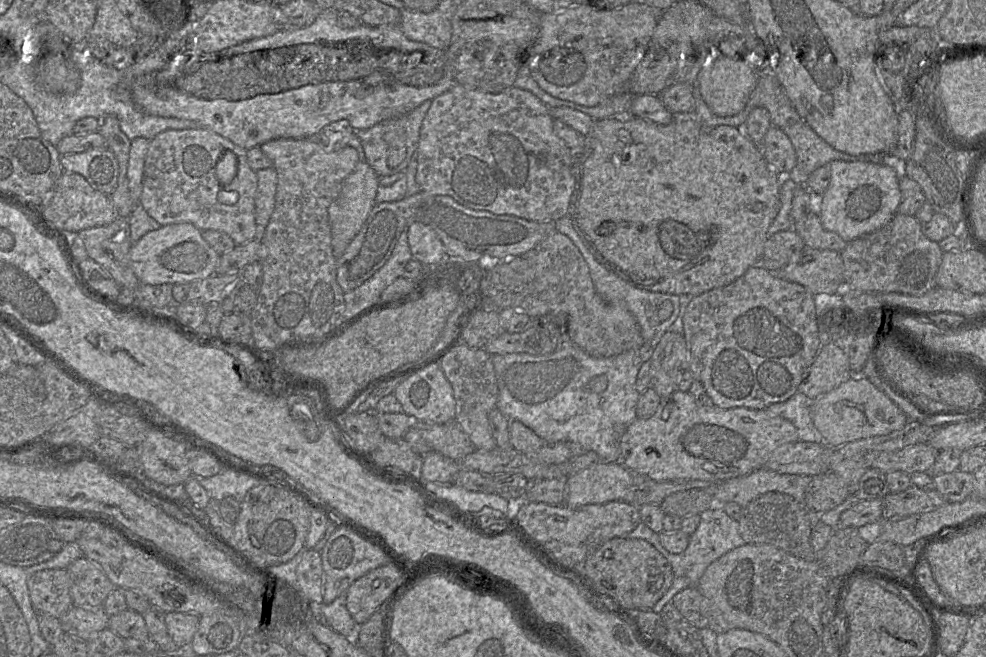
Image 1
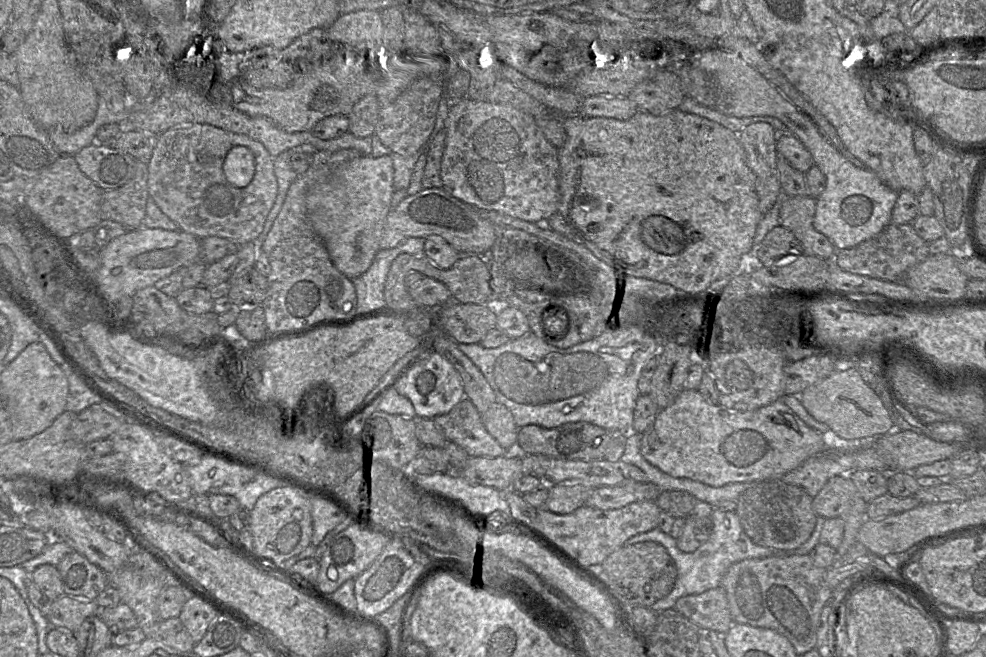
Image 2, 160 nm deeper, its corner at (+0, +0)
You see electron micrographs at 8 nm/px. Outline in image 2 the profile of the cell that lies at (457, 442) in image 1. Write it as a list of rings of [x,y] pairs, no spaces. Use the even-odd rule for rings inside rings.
[[[463,398],[449,413],[433,418],[447,441],[462,447],[470,457],[504,456],[508,451],[487,431],[471,400]]]

